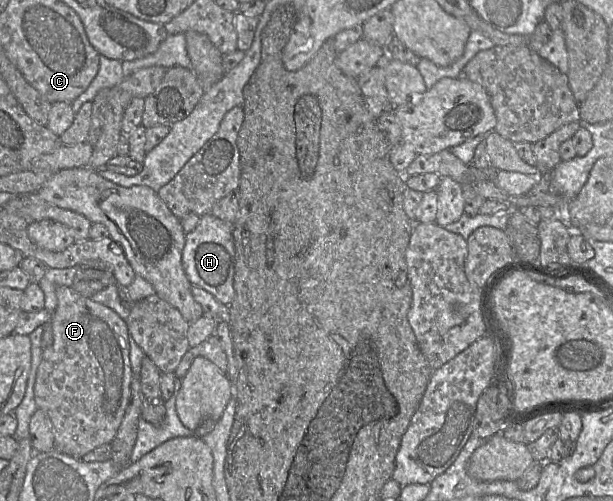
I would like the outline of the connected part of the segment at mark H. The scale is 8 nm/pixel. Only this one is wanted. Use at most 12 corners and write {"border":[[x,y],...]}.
{"border":[[211,213],[186,233],[182,264],[192,285],[229,306],[233,223]]}

